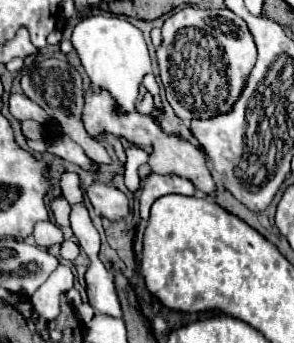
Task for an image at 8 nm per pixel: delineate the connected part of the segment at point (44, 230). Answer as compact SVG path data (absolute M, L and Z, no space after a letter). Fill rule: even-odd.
M40 221L34 226L33 237L39 246L48 248L64 240L60 228L50 221Z

